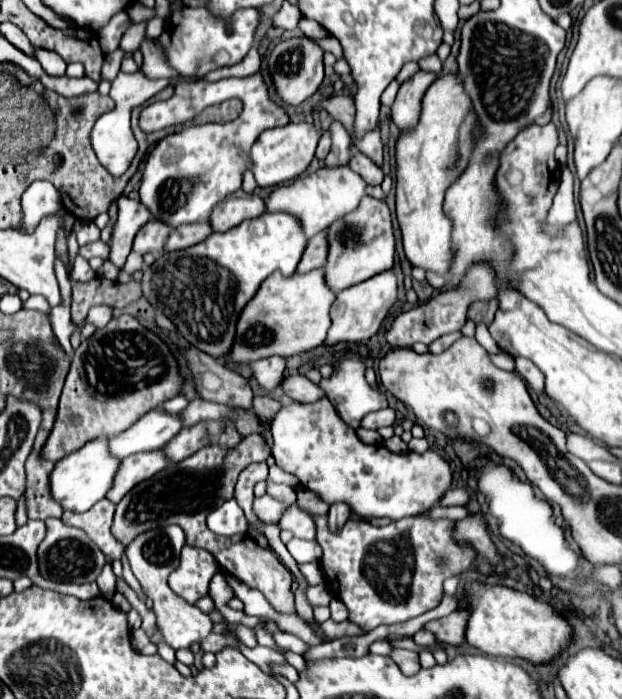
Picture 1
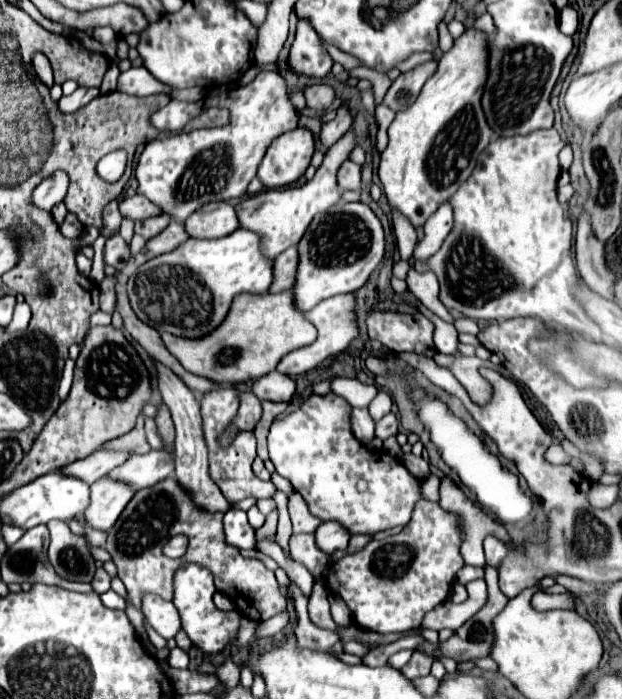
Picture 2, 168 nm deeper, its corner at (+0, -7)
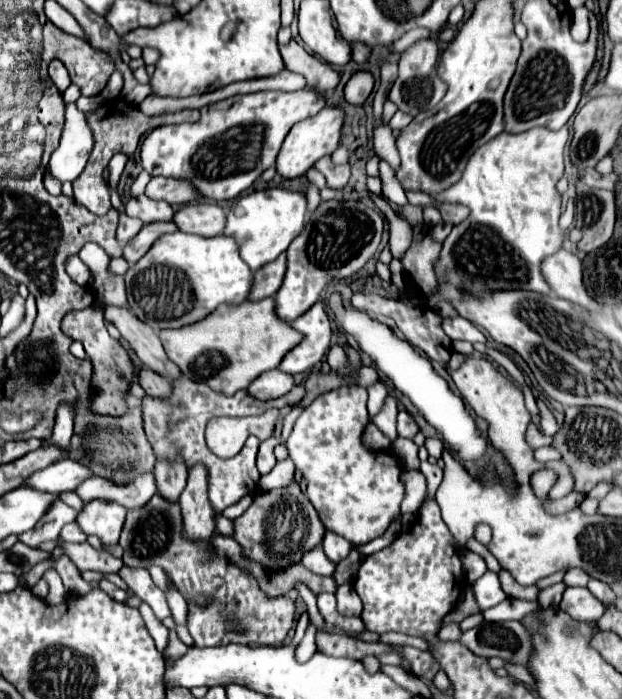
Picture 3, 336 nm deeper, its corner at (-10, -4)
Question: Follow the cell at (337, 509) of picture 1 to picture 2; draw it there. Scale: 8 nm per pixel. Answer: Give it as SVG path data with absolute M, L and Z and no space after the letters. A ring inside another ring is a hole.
M323 522L315 532L315 542L325 554L333 554L335 550L345 550L351 534L337 522Z

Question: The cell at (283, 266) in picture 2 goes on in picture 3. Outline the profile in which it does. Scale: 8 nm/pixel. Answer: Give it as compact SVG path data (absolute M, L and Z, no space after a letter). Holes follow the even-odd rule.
M283 253L279 259L267 263L259 271L255 271L253 273L253 285L251 285L251 291L249 291L249 301L273 297L277 293L279 285L283 283L285 269L287 269L287 257Z

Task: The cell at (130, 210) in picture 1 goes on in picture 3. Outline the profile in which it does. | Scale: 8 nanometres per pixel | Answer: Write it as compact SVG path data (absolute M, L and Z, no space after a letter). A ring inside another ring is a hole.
M153 177L147 185L145 195L157 201L163 199L169 205L185 205L199 197L195 187L187 179L177 177Z

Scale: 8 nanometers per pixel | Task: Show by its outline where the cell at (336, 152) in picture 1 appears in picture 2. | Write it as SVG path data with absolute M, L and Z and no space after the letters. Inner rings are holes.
M341 106L339 112L337 112L337 118L323 124L323 128L321 128L321 144L331 148L349 130L351 122L353 122L353 118L349 116L347 106Z

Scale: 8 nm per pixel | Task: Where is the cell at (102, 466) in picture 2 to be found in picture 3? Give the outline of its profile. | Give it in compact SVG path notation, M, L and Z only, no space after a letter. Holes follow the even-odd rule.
M65 457L55 461L47 469L41 469L39 473L27 477L27 481L23 481L23 487L45 493L61 493L61 491L73 491L75 485L83 483L87 477L93 477L89 469L83 469L83 465Z

